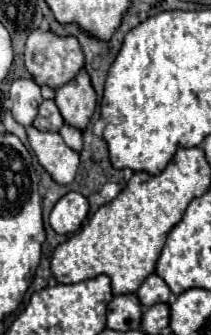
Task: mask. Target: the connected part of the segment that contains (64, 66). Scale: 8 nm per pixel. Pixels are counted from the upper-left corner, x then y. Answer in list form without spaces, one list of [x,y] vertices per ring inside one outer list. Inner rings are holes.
[[[33,30],[25,44],[25,68],[39,86],[61,88],[71,82],[83,68],[83,52],[75,38],[59,38],[53,32]],[[41,52],[45,60],[37,64],[33,54]]]

